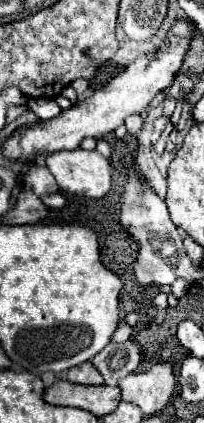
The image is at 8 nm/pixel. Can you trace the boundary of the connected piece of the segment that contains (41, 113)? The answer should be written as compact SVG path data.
M29 98L27 106L29 106L39 118L43 118L43 120L51 120L51 118L55 118L55 116L61 112L61 108L57 106L55 98Z

